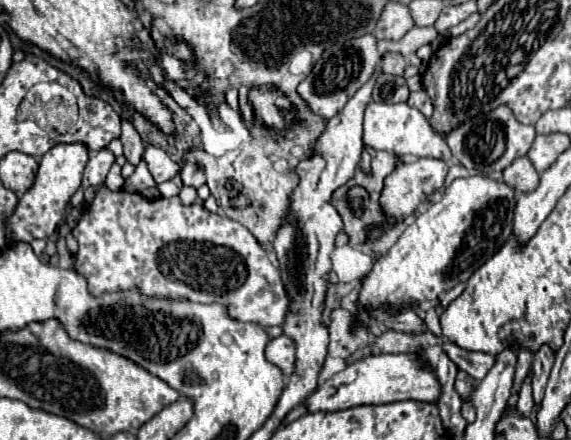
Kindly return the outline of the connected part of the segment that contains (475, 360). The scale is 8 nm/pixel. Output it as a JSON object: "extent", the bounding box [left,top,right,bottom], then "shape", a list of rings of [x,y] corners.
{"extent":[439,342,495,382],"shape":[[[441,342],[439,344],[441,352],[445,352],[449,356],[451,362],[455,362],[455,366],[463,372],[467,372],[475,382],[481,382],[485,378],[485,374],[489,372],[489,368],[495,364],[495,356],[483,354],[483,352],[469,352],[459,348],[453,342]]]}

